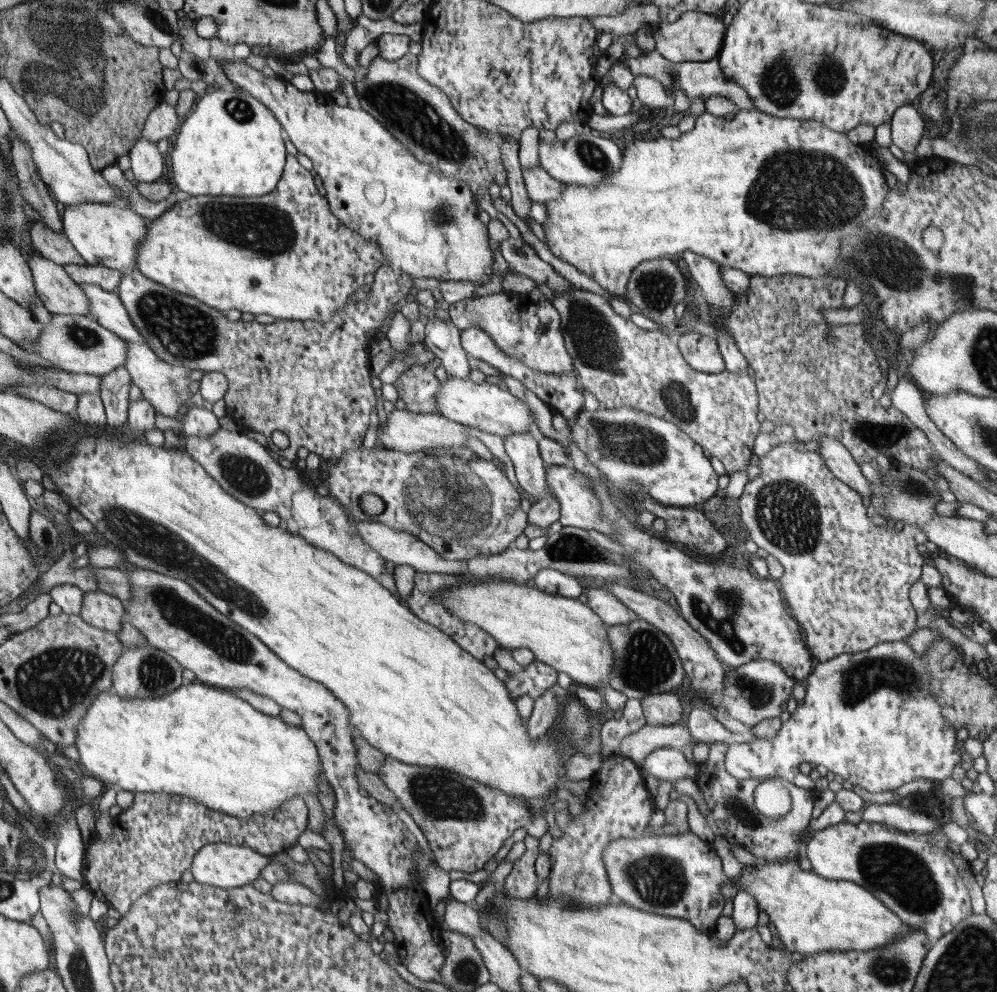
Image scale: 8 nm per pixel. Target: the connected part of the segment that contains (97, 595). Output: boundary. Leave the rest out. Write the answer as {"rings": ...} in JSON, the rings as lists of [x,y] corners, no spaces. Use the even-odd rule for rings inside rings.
{"rings":[[[97,590],[97,592],[83,594],[81,598],[79,618],[83,618],[83,622],[91,624],[93,628],[117,634],[123,616],[125,616],[123,602],[117,600],[115,596],[107,596]]]}

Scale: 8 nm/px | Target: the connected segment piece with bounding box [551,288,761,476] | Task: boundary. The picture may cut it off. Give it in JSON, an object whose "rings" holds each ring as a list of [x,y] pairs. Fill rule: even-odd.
{"rings":[[[571,288],[569,292],[553,292],[551,302],[561,316],[561,334],[565,342],[565,350],[573,362],[573,370],[583,390],[593,394],[601,408],[623,408],[629,406],[633,410],[641,410],[645,414],[655,414],[665,422],[673,422],[679,426],[693,442],[697,442],[703,450],[707,450],[713,458],[717,458],[727,476],[733,472],[743,472],[749,466],[753,456],[753,440],[759,434],[759,424],[755,414],[759,412],[759,396],[755,390],[755,382],[747,376],[747,372],[717,372],[717,374],[701,374],[693,370],[679,352],[677,344],[669,342],[669,336],[661,330],[641,330],[629,318],[617,316],[609,300],[605,296],[593,294],[589,290]]]}

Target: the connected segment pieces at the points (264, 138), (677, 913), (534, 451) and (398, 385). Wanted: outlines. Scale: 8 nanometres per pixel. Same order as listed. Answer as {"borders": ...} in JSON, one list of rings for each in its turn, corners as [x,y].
{"borders":[[[[217,86],[213,90],[207,90],[205,96],[197,98],[191,114],[187,114],[185,122],[179,126],[175,148],[171,150],[173,184],[189,196],[259,198],[271,194],[271,190],[275,190],[283,176],[283,164],[287,164],[287,158],[279,120],[271,116],[271,110],[263,102],[257,102],[257,98],[241,88],[227,92]]],[[[691,832],[677,836],[643,834],[639,838],[617,838],[603,850],[603,864],[617,902],[649,914],[691,922],[703,934],[711,934],[717,926],[725,904],[721,894],[731,888],[731,880],[721,872],[715,848]]],[[[515,432],[511,436],[503,436],[503,446],[513,464],[515,480],[523,492],[533,500],[533,504],[543,500],[547,496],[547,486],[543,472],[545,464],[539,458],[539,442],[535,442],[529,432]]],[[[425,366],[407,368],[399,374],[393,386],[403,400],[405,410],[415,414],[439,414],[435,398],[441,390],[441,384],[431,372],[427,372]]]]}

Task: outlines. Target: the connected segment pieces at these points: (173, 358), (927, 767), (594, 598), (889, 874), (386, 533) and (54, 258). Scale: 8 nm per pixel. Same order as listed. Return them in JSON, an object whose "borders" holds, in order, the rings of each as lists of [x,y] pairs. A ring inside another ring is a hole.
{"borders":[[[[381,266],[375,272],[369,298],[365,302],[347,304],[343,310],[337,310],[331,320],[277,320],[273,324],[253,322],[229,322],[219,310],[191,298],[169,290],[167,286],[149,280],[139,270],[123,274],[115,294],[121,298],[131,322],[137,326],[139,334],[147,340],[151,348],[163,362],[171,366],[185,366],[201,372],[221,372],[229,380],[229,390],[225,394],[225,416],[233,418],[237,424],[245,424],[267,438],[267,448],[277,454],[277,458],[295,462],[297,448],[307,448],[323,460],[339,460],[345,452],[361,448],[363,436],[369,426],[371,410],[375,410],[375,394],[369,384],[369,356],[365,346],[373,340],[373,328],[381,328],[383,320],[389,316],[393,304],[401,298],[409,298],[411,276],[391,268]],[[281,430],[289,438],[289,446],[279,450],[271,442],[271,432]]],[[[883,642],[883,644],[877,644],[873,646],[871,650],[865,650],[865,652],[855,652],[855,654],[839,654],[827,662],[819,662],[813,672],[805,678],[805,698],[799,702],[799,708],[789,714],[783,724],[781,724],[781,730],[777,732],[777,736],[769,736],[769,738],[753,738],[751,742],[747,744],[729,744],[727,752],[725,752],[725,770],[733,776],[733,778],[739,778],[739,780],[763,780],[763,778],[779,778],[783,782],[789,782],[789,784],[795,784],[795,786],[803,786],[803,784],[797,784],[797,776],[799,774],[799,766],[803,762],[807,764],[821,764],[827,768],[827,772],[833,772],[837,776],[841,776],[843,780],[851,782],[853,786],[859,786],[867,792],[885,792],[885,790],[897,790],[901,784],[907,784],[907,782],[913,782],[917,778],[929,778],[933,782],[933,788],[939,788],[939,784],[945,780],[945,778],[951,778],[951,772],[955,768],[955,764],[959,764],[963,760],[963,750],[959,750],[961,746],[957,746],[957,740],[955,740],[955,726],[951,726],[951,722],[945,720],[943,716],[943,706],[937,702],[937,694],[931,694],[929,690],[929,682],[931,682],[931,674],[927,670],[927,664],[921,660],[921,656],[917,652],[913,652],[911,646],[907,646],[907,642]]],[[[585,588],[583,590],[585,598],[587,598],[587,608],[597,614],[607,626],[621,626],[621,624],[631,624],[635,620],[639,620],[637,614],[633,614],[631,610],[627,610],[619,600],[615,600],[609,590],[605,588]]],[[[843,820],[839,824],[819,830],[807,842],[803,860],[809,860],[807,862],[809,868],[821,878],[847,880],[847,882],[855,882],[855,884],[863,886],[905,924],[923,930],[927,934],[927,944],[931,944],[931,946],[935,942],[939,942],[939,938],[943,938],[945,934],[955,930],[955,926],[959,926],[959,922],[973,916],[969,892],[967,892],[963,880],[957,876],[957,870],[953,868],[951,858],[943,850],[931,846],[929,834],[889,830],[885,824],[869,824],[869,822],[849,824]]],[[[363,520],[361,524],[357,522],[355,524],[355,532],[357,536],[367,544],[371,546],[377,554],[381,554],[387,562],[393,562],[397,566],[413,566],[415,572],[425,572],[425,574],[469,574],[471,568],[469,568],[469,560],[465,562],[459,562],[459,560],[445,560],[439,556],[437,550],[433,550],[431,546],[423,544],[419,538],[411,536],[411,534],[405,534],[405,532],[395,532],[379,522],[373,522],[373,520]]],[[[33,220],[33,226],[29,230],[29,242],[31,242],[31,248],[43,256],[45,260],[57,264],[57,266],[87,266],[87,262],[83,262],[81,254],[73,248],[73,244],[67,240],[65,232],[57,232],[53,234],[51,228],[47,228],[43,222],[35,222]]]]}

